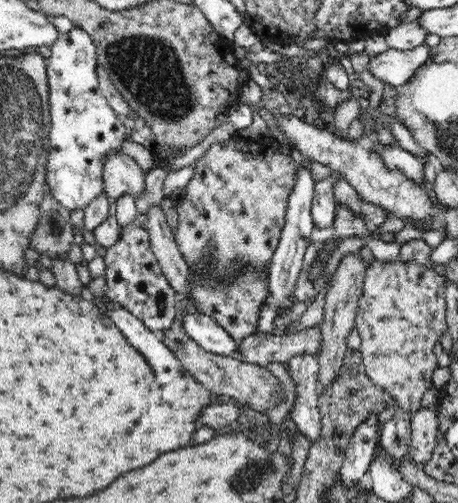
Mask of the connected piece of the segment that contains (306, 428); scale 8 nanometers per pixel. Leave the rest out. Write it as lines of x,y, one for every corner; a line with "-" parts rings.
302,353
292,357
287,365
296,387
294,404
289,413
296,429
314,442
320,437
319,362
317,357

